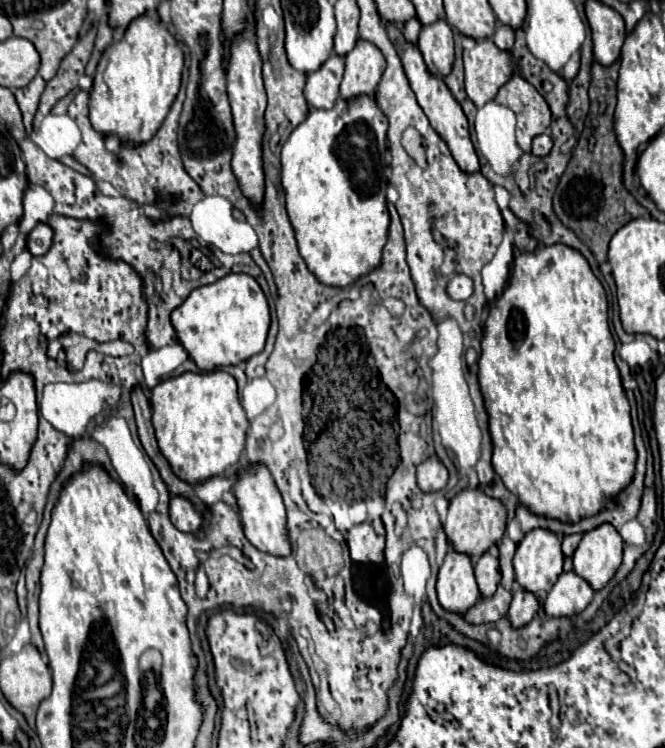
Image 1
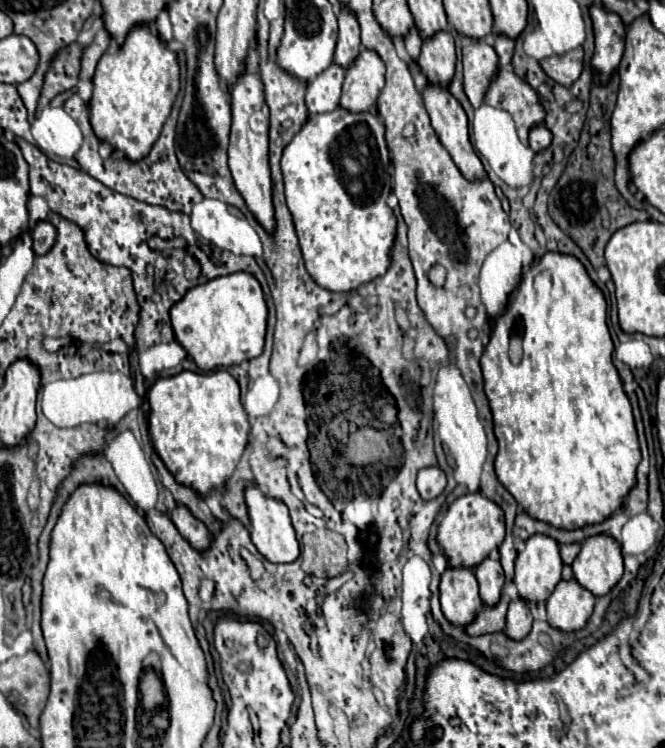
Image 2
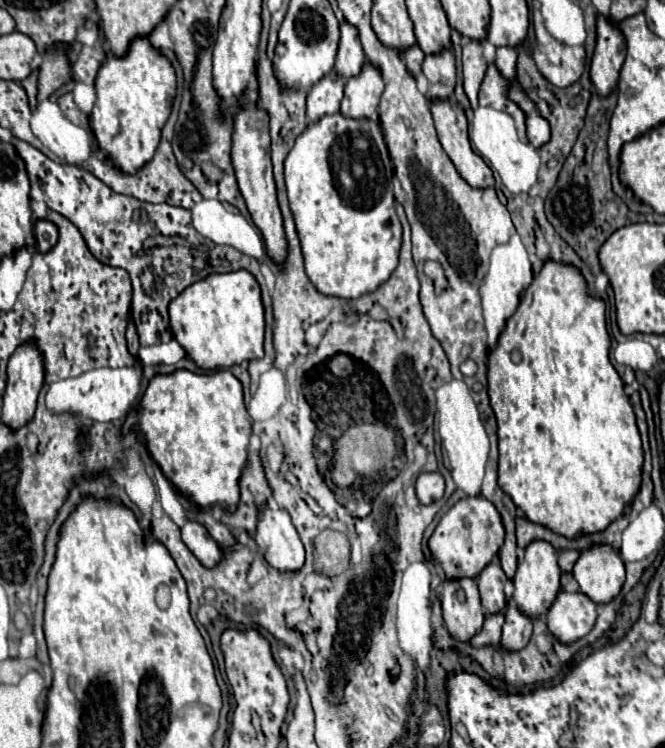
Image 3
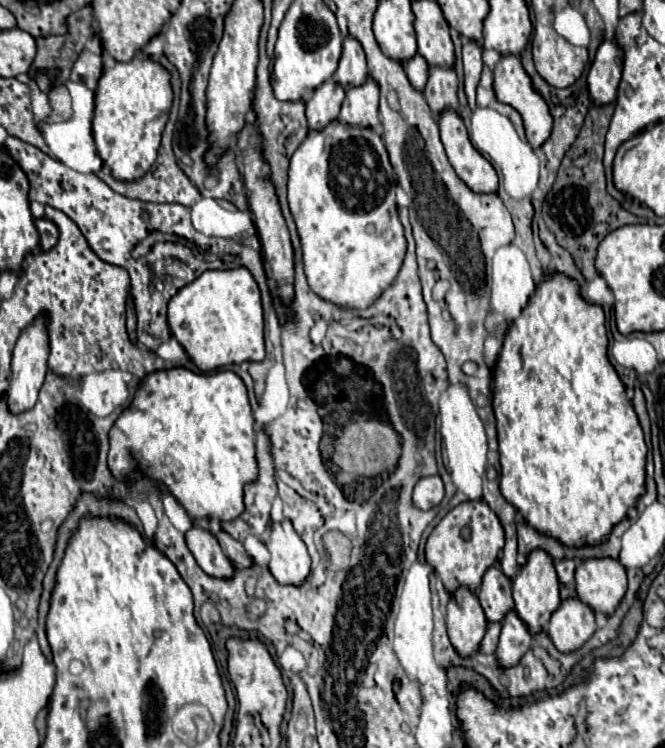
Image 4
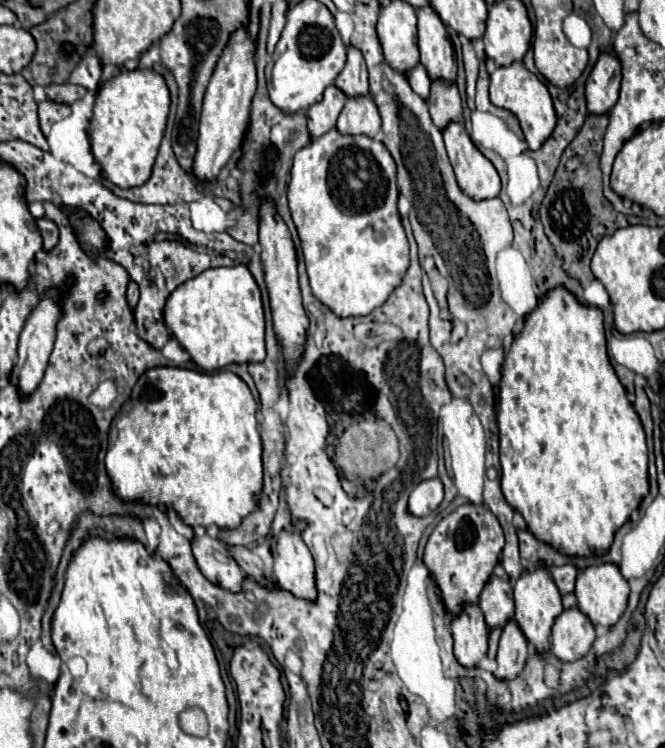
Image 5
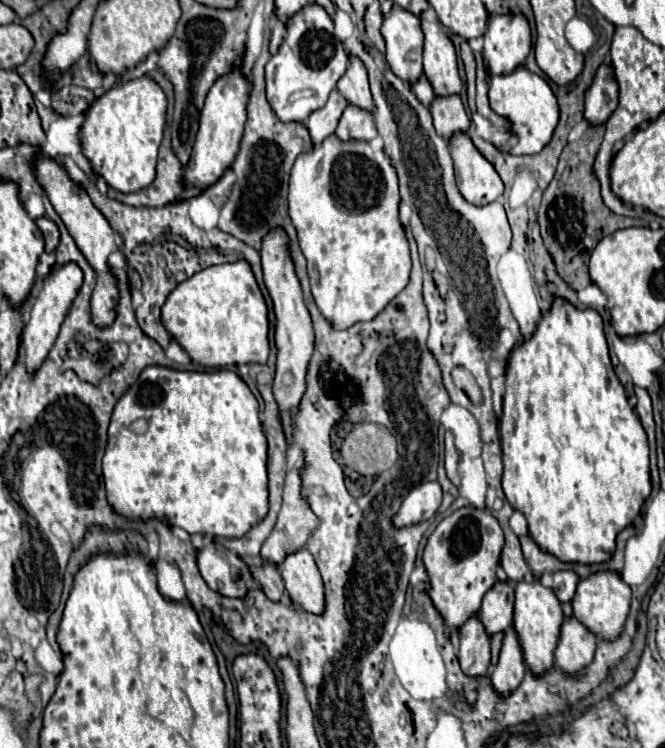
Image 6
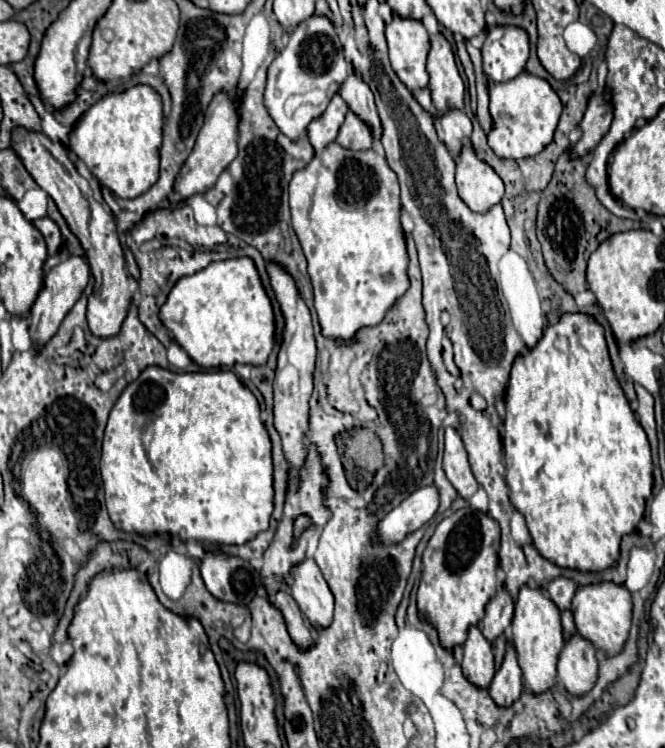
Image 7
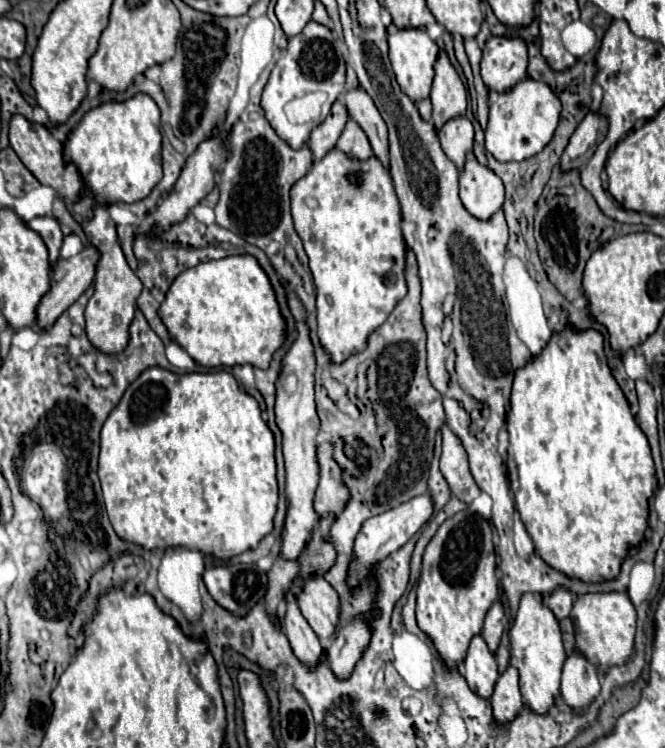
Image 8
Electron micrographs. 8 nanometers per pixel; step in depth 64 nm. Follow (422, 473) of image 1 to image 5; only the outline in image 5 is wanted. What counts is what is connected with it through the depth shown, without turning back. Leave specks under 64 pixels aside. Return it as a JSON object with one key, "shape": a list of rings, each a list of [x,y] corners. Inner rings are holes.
{"shape":[[[440,478],[424,480],[412,490],[408,500],[408,512],[414,516],[428,516],[432,510],[438,508],[442,498],[444,498],[444,486]]]}

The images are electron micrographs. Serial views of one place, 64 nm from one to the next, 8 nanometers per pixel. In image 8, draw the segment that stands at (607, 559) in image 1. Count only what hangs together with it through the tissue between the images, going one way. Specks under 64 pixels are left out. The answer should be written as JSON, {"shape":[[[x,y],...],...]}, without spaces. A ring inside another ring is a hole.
{"shape":[[[588,592],[576,596],[570,618],[576,632],[576,650],[598,666],[600,672],[608,666],[624,664],[634,654],[636,610],[626,592]]]}

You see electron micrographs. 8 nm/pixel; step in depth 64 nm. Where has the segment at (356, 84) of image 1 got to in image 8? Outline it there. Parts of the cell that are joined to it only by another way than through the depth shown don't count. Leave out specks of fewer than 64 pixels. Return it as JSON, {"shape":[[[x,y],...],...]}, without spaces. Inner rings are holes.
{"shape":[[[348,118],[346,126],[342,130],[342,136],[338,138],[336,148],[344,150],[346,154],[352,154],[354,158],[368,158],[368,156],[372,156],[372,146],[368,142],[368,136],[364,134],[364,130],[352,118]]]}

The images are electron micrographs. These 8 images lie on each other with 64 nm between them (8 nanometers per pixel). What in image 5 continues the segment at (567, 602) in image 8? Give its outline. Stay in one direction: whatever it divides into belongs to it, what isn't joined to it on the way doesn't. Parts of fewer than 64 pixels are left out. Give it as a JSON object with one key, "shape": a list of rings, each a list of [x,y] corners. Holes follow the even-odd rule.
{"shape":[[[574,564],[552,566],[552,576],[554,576],[554,582],[556,582],[560,594],[566,594],[566,592],[572,592],[574,590],[576,574],[578,574],[578,568]]]}

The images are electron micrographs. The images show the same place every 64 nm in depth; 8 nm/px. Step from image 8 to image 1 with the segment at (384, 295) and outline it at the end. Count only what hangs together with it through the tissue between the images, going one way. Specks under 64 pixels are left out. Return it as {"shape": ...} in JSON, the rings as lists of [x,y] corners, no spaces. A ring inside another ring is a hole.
{"shape":[[[360,94],[350,100],[338,98],[330,110],[312,108],[308,118],[292,130],[282,146],[282,186],[286,192],[288,216],[296,232],[298,250],[308,270],[322,284],[348,286],[380,264],[390,222],[386,210],[386,130],[388,118],[378,108],[376,100],[368,94]]]}

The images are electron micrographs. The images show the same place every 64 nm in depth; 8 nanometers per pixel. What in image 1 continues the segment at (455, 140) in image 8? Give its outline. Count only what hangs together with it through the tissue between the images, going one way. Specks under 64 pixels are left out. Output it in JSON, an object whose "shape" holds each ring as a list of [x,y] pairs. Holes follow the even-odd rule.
{"shape":[[[440,18],[434,24],[422,26],[418,48],[432,74],[436,76],[450,74],[450,68],[454,62],[454,40],[452,40],[452,30],[446,24],[446,20]]]}

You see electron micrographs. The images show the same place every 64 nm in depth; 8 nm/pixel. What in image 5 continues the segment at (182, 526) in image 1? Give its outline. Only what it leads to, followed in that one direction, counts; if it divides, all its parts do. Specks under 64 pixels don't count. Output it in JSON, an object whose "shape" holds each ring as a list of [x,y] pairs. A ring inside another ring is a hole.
{"shape":[[[208,534],[200,538],[194,536],[192,552],[198,562],[198,568],[210,582],[220,584],[228,590],[240,590],[240,582],[246,578],[246,574],[236,564],[236,560],[230,558],[226,546],[218,538],[210,538]]]}

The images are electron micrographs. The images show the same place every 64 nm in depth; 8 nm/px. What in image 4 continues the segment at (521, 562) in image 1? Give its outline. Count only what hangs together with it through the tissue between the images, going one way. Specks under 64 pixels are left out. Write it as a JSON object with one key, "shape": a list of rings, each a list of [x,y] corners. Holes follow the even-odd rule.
{"shape":[[[542,548],[532,550],[528,554],[526,564],[520,568],[518,576],[512,580],[512,596],[514,596],[514,604],[516,604],[514,610],[526,622],[526,626],[532,634],[540,632],[548,624],[548,618],[552,616],[552,612],[560,606],[558,588],[560,588],[560,582],[558,582],[558,574],[556,574],[552,556]]]}

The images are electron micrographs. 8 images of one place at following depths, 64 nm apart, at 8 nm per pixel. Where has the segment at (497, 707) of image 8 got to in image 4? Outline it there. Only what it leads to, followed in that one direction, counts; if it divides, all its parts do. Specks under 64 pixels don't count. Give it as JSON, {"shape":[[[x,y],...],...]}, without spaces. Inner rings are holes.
{"shape":[[[510,610],[502,624],[500,644],[496,650],[498,662],[502,666],[514,666],[522,658],[522,654],[530,648],[530,642],[532,642],[532,634],[528,626],[522,622],[516,610]]]}

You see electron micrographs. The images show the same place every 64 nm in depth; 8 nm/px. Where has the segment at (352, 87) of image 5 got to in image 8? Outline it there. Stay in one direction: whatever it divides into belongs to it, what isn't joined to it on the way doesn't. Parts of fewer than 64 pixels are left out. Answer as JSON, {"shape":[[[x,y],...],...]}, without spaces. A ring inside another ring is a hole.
{"shape":[[[362,86],[348,88],[344,94],[344,104],[348,108],[348,114],[360,124],[360,128],[366,132],[374,154],[388,166],[388,132],[386,124],[376,110],[372,98]]]}

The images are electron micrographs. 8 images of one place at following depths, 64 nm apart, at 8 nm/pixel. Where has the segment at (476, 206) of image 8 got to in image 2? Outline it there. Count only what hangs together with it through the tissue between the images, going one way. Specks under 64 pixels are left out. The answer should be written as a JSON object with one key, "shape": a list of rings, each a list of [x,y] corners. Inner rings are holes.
{"shape":[[[432,82],[424,84],[424,88],[422,88],[422,100],[424,100],[426,112],[428,112],[430,120],[432,120],[432,128],[436,130],[442,146],[450,152],[452,160],[456,162],[456,166],[464,174],[464,178],[468,178],[468,180],[484,178],[486,172],[484,172],[484,166],[480,162],[478,154],[474,152],[474,148],[470,144],[470,138],[468,138],[468,118],[466,118],[464,108],[460,106],[460,102],[448,90],[444,90],[442,86],[432,84]]]}

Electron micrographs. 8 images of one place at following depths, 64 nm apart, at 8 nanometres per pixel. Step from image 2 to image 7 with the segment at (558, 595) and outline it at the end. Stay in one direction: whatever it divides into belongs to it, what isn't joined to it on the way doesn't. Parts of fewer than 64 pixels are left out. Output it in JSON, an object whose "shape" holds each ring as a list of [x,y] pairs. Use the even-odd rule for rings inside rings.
{"shape":[[[572,632],[558,656],[558,682],[574,696],[586,694],[598,672],[596,648],[582,634]]]}

